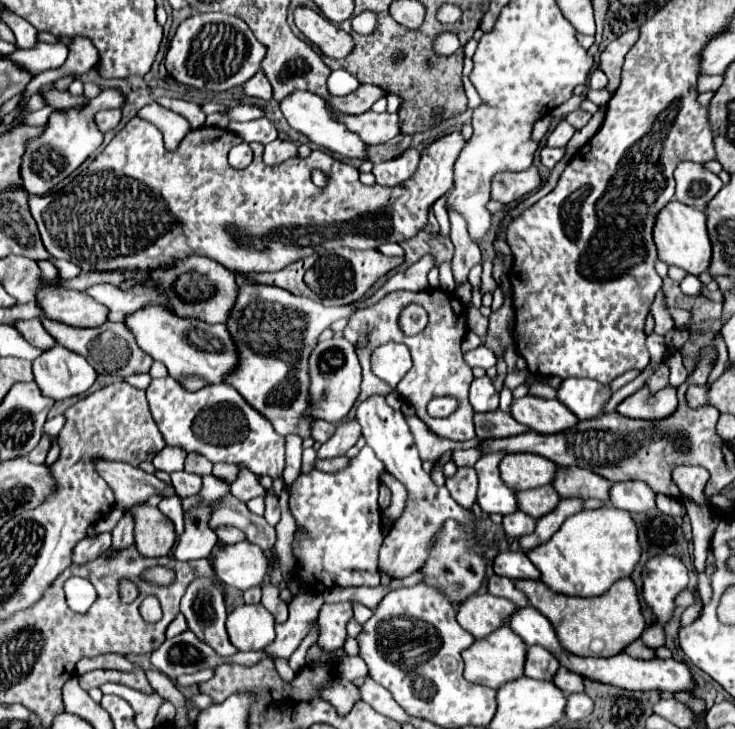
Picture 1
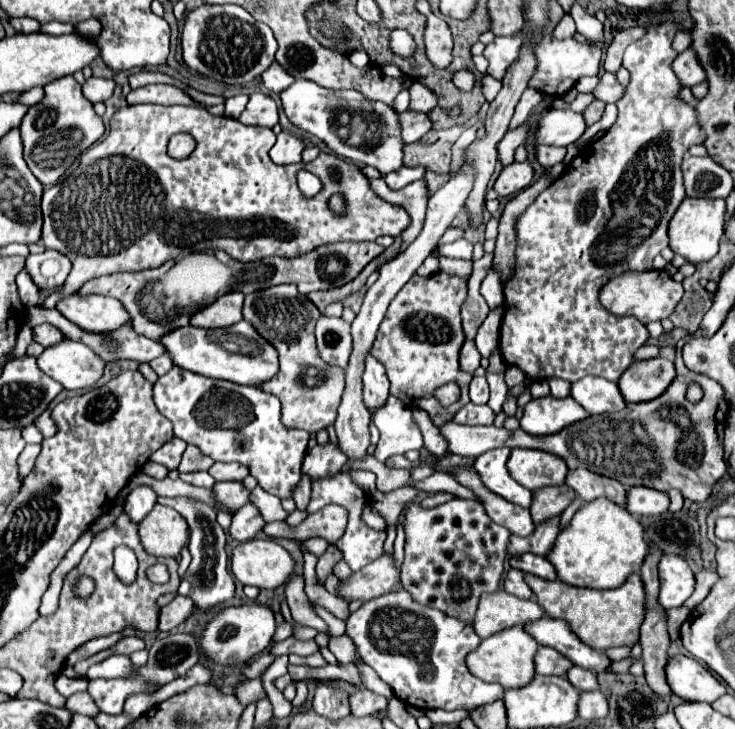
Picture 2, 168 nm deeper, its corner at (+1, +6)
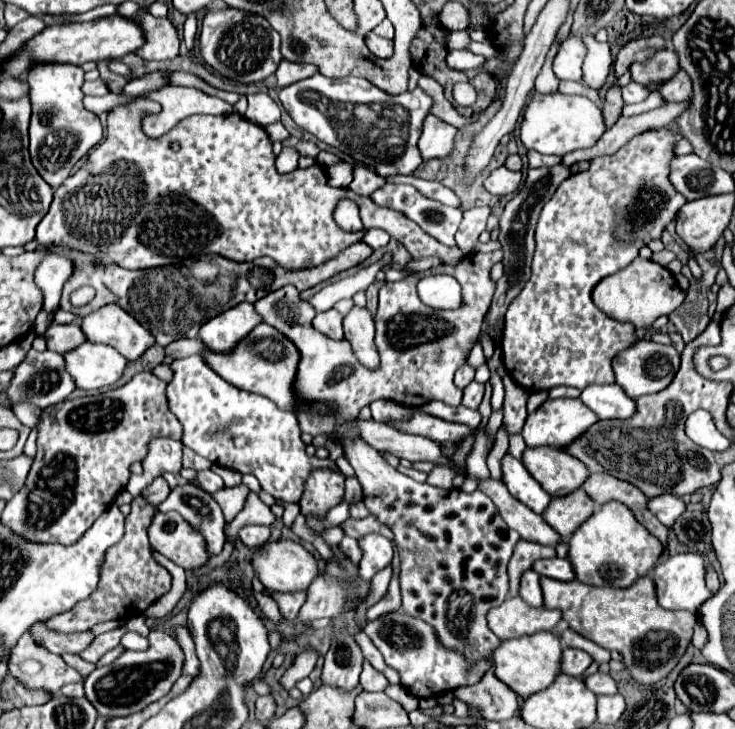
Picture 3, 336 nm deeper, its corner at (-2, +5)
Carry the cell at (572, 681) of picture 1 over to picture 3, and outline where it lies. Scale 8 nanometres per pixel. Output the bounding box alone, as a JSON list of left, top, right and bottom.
[585,673,617,695]

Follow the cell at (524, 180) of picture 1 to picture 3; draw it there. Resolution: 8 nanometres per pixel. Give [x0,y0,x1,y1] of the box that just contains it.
[485,167,523,197]

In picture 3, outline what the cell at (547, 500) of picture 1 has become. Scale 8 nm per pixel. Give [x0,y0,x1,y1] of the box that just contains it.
[543,487,595,541]

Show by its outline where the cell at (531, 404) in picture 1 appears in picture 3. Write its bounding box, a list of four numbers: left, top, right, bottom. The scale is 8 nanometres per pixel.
[523,399,599,447]

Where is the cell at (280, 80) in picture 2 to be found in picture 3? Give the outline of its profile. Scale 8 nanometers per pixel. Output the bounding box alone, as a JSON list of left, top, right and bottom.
[275,59,317,89]

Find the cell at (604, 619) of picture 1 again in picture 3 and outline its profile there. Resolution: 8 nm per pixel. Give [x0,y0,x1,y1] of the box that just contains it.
[541,575,697,685]

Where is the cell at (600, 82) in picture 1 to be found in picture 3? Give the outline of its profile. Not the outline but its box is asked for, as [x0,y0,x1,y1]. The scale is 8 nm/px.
[621,83,649,103]

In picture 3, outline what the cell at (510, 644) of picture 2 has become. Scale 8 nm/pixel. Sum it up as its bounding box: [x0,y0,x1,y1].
[493,633,561,697]

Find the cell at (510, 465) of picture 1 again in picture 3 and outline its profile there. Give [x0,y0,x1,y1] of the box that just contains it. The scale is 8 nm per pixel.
[521,449,589,497]

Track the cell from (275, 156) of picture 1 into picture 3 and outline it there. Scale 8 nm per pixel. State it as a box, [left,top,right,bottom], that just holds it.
[277,147,299,173]

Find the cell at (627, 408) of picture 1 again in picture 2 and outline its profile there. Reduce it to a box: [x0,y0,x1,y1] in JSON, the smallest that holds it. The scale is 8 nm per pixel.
[618,356,674,402]

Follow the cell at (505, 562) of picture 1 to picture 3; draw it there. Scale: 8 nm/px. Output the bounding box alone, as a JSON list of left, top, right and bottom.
[531,557,575,581]

